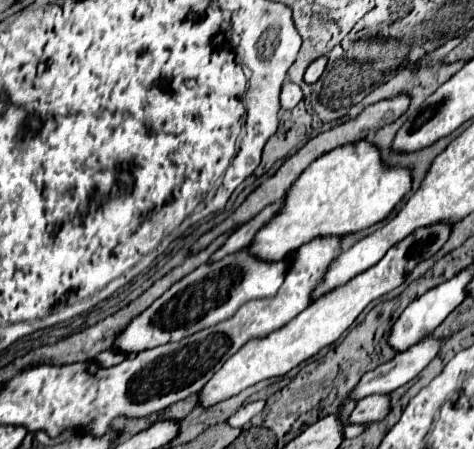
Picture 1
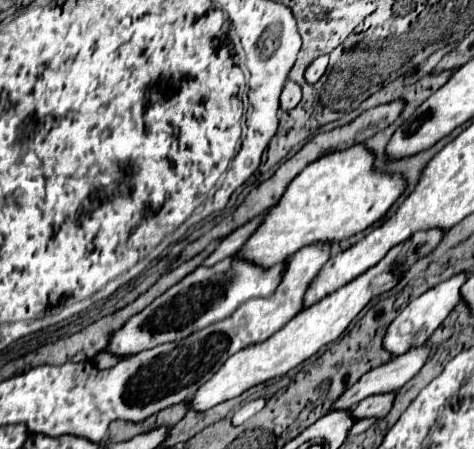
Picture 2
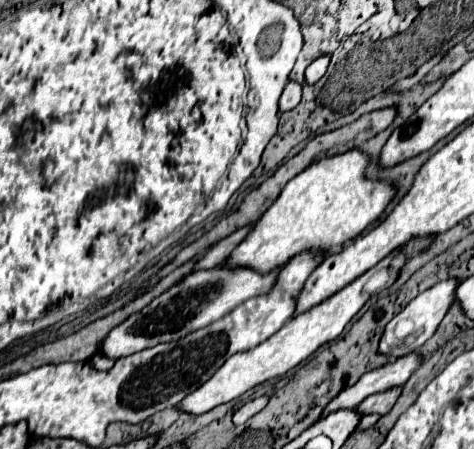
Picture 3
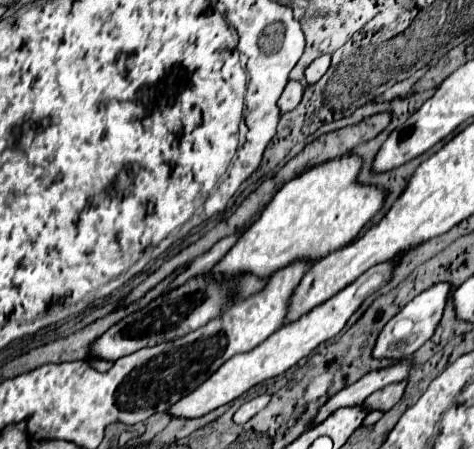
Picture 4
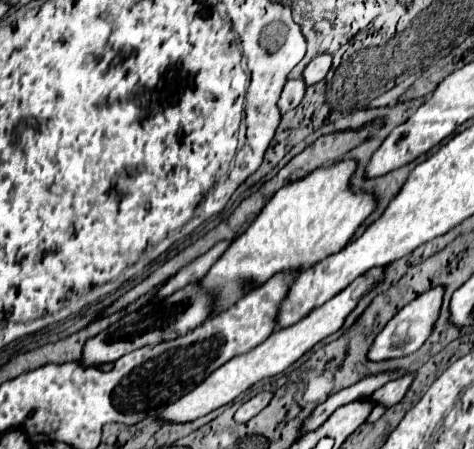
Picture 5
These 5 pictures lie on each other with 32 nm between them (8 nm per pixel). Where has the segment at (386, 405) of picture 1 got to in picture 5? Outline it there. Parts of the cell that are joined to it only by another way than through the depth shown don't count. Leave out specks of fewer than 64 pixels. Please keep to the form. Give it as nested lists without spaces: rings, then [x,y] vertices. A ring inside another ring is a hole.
[[[406,372],[404,376],[396,378],[396,380],[390,380],[390,382],[384,384],[382,388],[378,388],[378,390],[372,394],[372,400],[376,400],[378,404],[384,404],[386,408],[394,406],[394,404],[398,404],[398,402],[404,398],[404,394],[406,394],[406,390],[410,388],[412,380],[414,380],[414,374]]]

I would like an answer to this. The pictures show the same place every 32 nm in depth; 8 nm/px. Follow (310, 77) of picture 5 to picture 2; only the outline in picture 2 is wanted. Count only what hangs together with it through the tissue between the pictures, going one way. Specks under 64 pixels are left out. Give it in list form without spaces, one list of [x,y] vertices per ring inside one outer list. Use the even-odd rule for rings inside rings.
[[[320,56],[316,58],[308,68],[306,68],[306,82],[308,84],[314,84],[322,78],[322,74],[326,72],[326,66],[328,66],[328,56]]]

